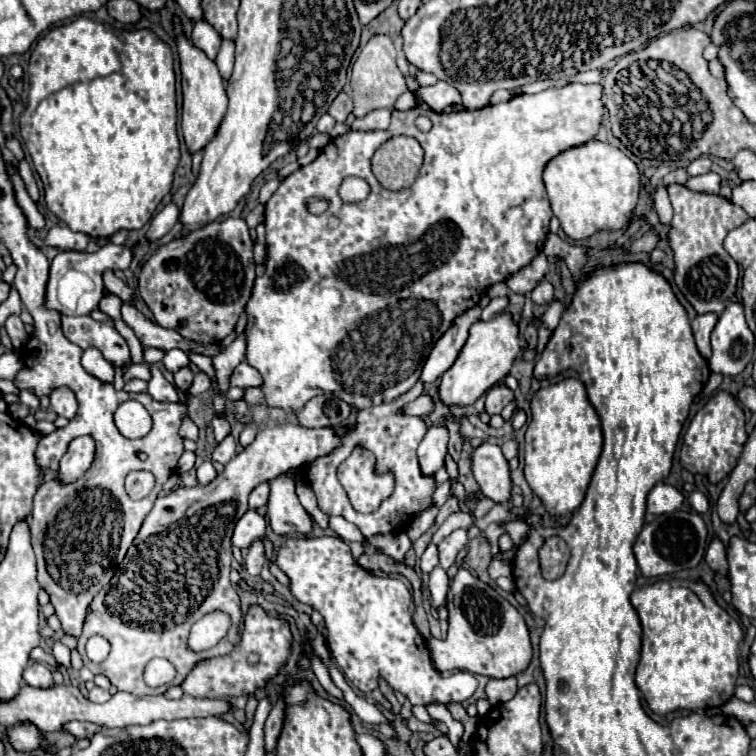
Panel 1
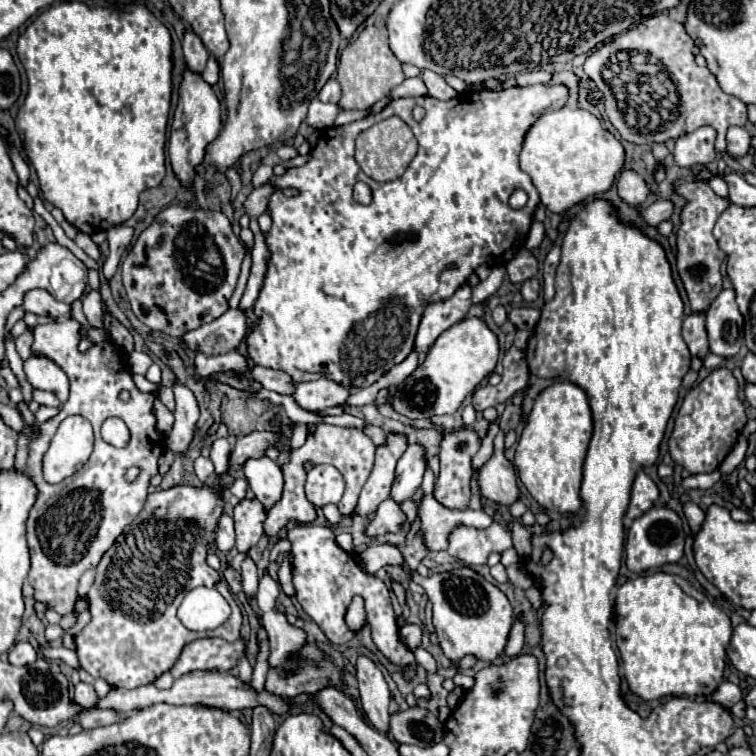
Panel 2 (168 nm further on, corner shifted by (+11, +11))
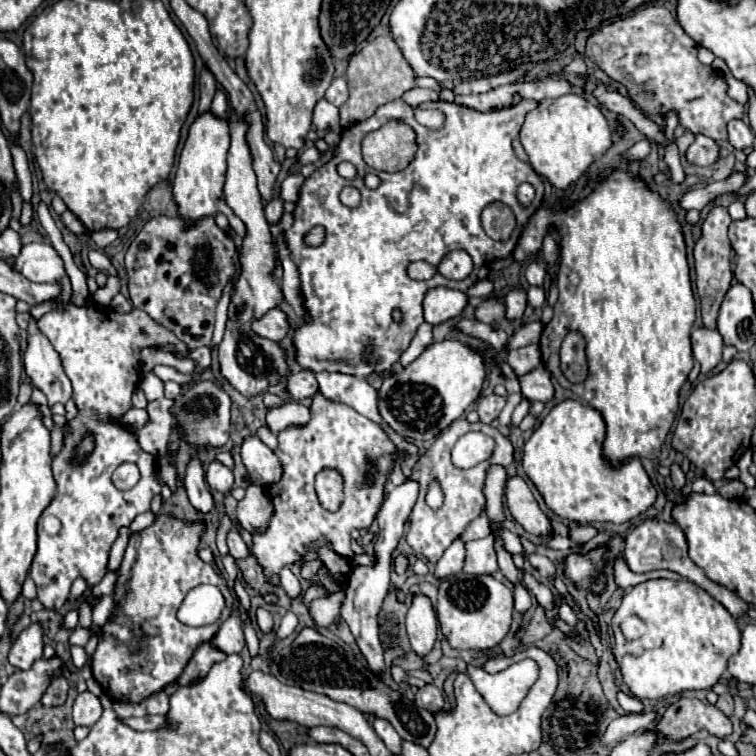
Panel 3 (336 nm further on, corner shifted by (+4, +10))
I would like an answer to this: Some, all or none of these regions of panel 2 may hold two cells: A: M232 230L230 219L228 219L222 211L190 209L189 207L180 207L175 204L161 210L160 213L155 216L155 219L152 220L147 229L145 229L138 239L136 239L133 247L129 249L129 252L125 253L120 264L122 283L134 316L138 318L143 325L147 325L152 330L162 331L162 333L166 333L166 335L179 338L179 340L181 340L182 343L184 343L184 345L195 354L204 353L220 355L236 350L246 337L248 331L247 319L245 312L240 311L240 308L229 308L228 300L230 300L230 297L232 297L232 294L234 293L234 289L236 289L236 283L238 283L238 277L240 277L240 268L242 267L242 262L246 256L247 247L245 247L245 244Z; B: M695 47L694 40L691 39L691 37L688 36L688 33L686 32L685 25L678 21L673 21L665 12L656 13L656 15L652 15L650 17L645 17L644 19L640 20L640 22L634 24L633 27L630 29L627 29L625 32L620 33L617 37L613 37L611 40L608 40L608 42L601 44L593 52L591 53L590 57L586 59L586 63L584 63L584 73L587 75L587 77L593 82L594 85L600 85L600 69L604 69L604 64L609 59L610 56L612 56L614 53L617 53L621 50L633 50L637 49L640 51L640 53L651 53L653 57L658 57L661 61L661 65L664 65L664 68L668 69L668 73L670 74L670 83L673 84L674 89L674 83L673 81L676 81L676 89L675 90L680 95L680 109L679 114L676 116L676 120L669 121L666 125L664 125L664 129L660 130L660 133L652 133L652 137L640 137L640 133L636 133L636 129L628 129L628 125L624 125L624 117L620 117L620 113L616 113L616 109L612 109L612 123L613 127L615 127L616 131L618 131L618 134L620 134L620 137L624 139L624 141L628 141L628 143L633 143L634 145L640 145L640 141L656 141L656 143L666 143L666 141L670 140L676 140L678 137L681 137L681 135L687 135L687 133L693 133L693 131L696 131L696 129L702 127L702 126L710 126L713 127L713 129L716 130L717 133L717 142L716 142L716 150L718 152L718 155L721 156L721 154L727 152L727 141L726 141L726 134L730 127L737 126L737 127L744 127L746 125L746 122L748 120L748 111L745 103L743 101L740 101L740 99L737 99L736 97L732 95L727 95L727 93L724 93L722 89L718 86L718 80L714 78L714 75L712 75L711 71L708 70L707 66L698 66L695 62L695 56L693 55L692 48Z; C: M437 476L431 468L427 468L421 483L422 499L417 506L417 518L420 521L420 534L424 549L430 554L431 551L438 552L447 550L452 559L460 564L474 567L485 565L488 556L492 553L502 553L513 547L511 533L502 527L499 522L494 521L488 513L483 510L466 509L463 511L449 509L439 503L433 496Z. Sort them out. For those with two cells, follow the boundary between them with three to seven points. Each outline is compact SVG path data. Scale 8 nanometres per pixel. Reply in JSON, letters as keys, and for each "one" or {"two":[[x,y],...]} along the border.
{"A":{"two":[[228,308],[210,322],[187,330],[179,338]]},"B":"one","C":{"two":[[493,520],[486,528],[475,528],[465,524],[457,525],[447,536],[447,549]]}}

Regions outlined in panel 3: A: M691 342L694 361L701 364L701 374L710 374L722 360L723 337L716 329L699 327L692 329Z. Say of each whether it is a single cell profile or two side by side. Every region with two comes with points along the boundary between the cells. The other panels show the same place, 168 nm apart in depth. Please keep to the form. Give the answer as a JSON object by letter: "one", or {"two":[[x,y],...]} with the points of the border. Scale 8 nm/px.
{"A":"one"}

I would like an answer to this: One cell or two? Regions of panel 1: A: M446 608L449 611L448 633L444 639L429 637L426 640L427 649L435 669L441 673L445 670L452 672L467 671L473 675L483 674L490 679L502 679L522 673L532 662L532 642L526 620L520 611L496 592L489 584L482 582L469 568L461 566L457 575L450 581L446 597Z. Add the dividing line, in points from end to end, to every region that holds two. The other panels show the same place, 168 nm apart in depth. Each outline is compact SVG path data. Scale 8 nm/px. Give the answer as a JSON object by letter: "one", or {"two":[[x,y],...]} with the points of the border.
{"A":"one"}

